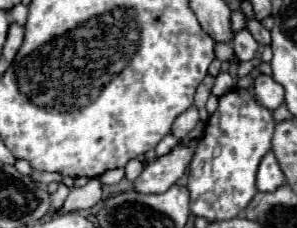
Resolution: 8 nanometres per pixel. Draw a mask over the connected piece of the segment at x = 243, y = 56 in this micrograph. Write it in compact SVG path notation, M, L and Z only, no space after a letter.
M241 29L239 33L235 33L231 45L233 45L235 55L237 55L239 61L249 61L249 59L253 59L255 53L257 53L257 49L259 49L257 41L251 37L251 33L249 33L247 29Z

